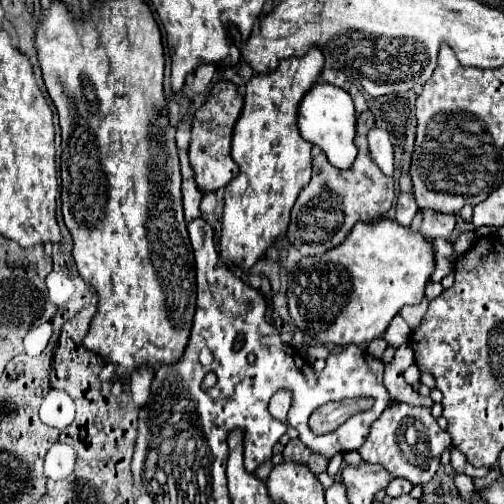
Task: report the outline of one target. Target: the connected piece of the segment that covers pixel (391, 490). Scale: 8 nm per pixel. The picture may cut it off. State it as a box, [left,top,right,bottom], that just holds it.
[386,477,412,497]

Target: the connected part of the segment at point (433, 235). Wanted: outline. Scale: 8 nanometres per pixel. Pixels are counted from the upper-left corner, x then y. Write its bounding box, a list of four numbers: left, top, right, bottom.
[422,209,456,239]

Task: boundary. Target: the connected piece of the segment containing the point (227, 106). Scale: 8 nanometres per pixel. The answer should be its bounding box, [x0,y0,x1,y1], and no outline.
[190,81,242,191]

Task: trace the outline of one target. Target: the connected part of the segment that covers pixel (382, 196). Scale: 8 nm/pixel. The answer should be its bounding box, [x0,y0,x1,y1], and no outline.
[288,151,396,255]

